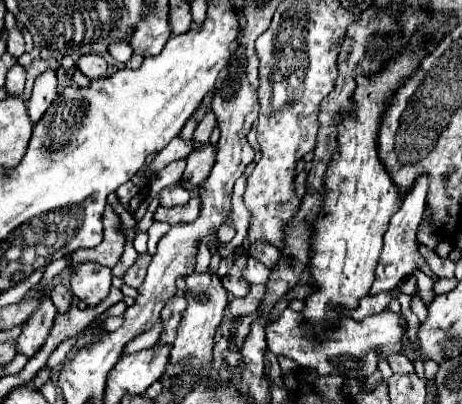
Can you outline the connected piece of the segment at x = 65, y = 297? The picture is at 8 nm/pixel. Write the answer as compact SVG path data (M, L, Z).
M56 284L52 290L50 290L50 298L54 300L54 304L58 306L60 312L66 312L70 302L72 302L72 296L70 296L70 290L64 286L64 284Z

